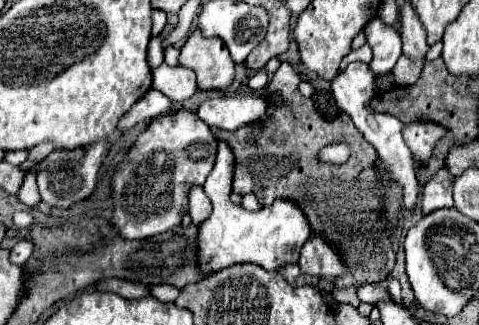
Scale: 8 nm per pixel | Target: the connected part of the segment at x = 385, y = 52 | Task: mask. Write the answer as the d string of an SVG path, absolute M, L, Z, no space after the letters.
M374 17L366 25L366 41L374 53L372 61L368 63L370 71L374 75L384 75L384 73L392 71L394 63L402 55L402 43L400 43L398 31L394 31L394 27L382 23L380 17Z

